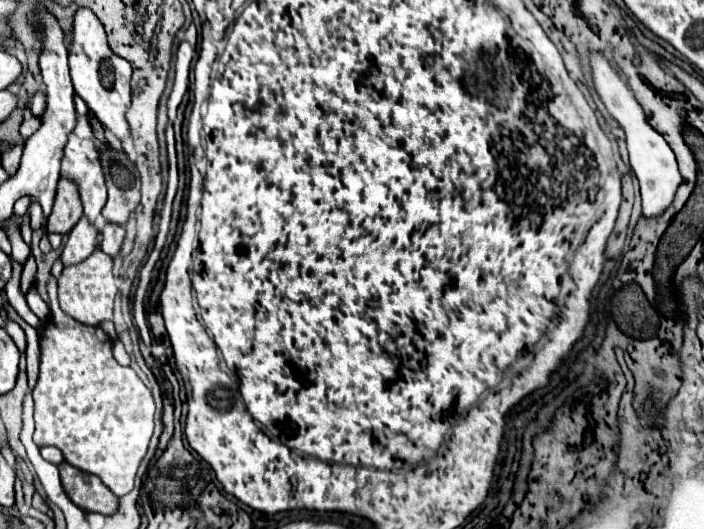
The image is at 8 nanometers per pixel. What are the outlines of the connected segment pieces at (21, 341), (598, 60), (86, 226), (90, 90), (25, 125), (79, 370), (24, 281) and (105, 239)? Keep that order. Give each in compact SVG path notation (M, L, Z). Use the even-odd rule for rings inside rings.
M7 323L7 333L11 335L11 339L15 341L15 345L23 353L25 351L25 333L23 333L23 329L19 325L15 325L15 323L13 323L13 327L11 327L11 323Z
M589 51L589 67L591 67L591 79L595 85L597 95L601 97L605 109L609 115L619 123L619 127L625 133L625 143L629 151L629 163L631 171L635 173L639 187L641 187L641 197L643 197L643 215L645 217L655 217L663 213L669 203L673 201L675 189L681 185L681 175L677 171L677 161L675 155L669 147L669 143L649 125L645 119L643 107L635 99L633 91L627 85L625 75L611 63L609 57L605 57L601 51Z
M81 217L79 223L71 229L67 245L61 253L63 265L69 267L69 265L85 261L97 249L97 235L99 231L95 229L95 225L91 225L85 217Z
M79 7L73 19L73 37L69 43L69 67L75 93L87 103L97 119L121 141L129 139L125 113L131 103L131 63L119 57L107 41L105 27L89 7ZM117 67L117 73L115 73Z
M31 115L31 117L27 117L27 119L23 119L23 123L21 123L21 129L19 129L19 133L21 133L21 137L23 139L29 139L39 127L41 127L41 117L35 117L35 115Z
M51 277L47 285L51 297L51 317L41 333L41 369L33 389L35 401L35 435L33 441L39 447L53 445L61 449L67 463L81 471L97 475L113 495L123 497L133 489L137 467L147 453L149 439L153 435L155 403L151 391L137 377L131 367L119 365L111 355L111 339L101 327L81 325L73 317L65 315L57 303L57 281Z
M31 254L23 266L23 273L21 275L21 291L27 294L27 291L33 283L35 274L37 270L37 265L33 255Z
M105 223L103 231L101 231L101 251L115 257L121 249L121 243L123 243L123 237L125 237L125 229L117 223Z

